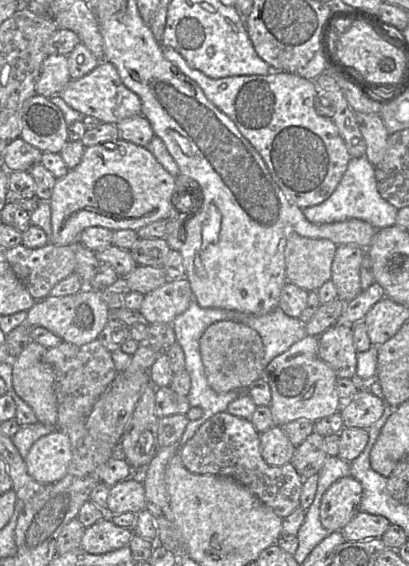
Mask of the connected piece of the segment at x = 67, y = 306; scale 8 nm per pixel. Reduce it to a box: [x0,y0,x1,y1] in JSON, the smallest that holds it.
[24,288,112,346]

